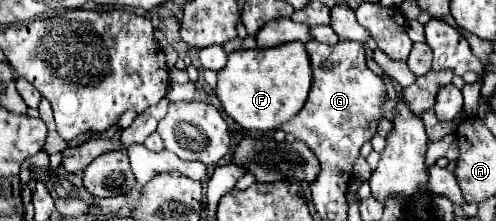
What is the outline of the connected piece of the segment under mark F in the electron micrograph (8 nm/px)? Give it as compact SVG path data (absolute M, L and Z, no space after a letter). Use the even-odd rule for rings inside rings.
M284 43L270 49L250 49L250 51L234 51L228 55L228 65L218 71L216 97L220 99L224 111L244 129L252 131L270 131L278 129L290 117L294 117L306 103L308 91L312 85L312 67L306 53L304 43Z

